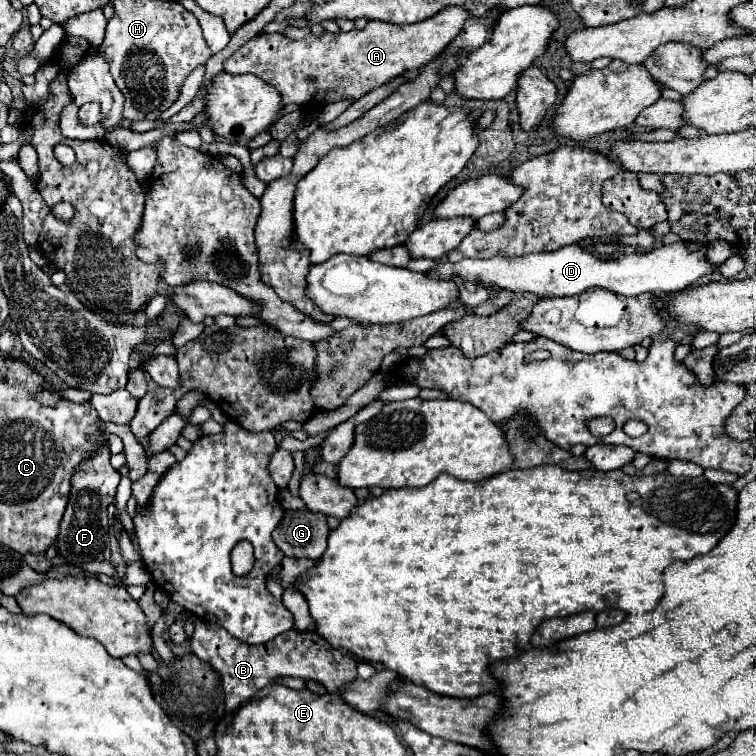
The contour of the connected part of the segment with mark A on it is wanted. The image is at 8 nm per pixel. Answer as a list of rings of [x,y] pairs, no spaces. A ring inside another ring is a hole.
[[[446,6],[444,10],[440,10],[440,14],[436,14],[436,18],[428,18],[428,22],[416,22],[416,24],[404,24],[404,26],[370,20],[364,30],[352,30],[352,32],[340,32],[340,34],[326,32],[320,38],[314,38],[310,34],[304,40],[290,40],[284,34],[258,34],[256,38],[248,40],[242,48],[238,48],[224,62],[224,72],[234,74],[234,76],[254,74],[262,78],[264,82],[268,82],[282,94],[284,104],[306,104],[306,102],[330,104],[342,98],[358,100],[370,90],[384,86],[392,78],[398,78],[406,74],[408,70],[426,66],[460,34],[468,18],[470,18],[468,10],[462,10],[460,6]]]

